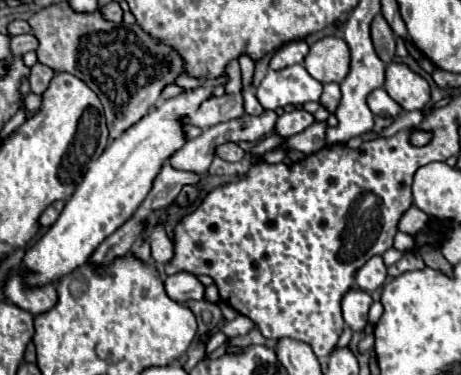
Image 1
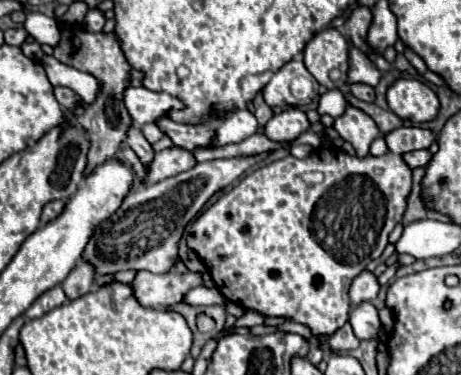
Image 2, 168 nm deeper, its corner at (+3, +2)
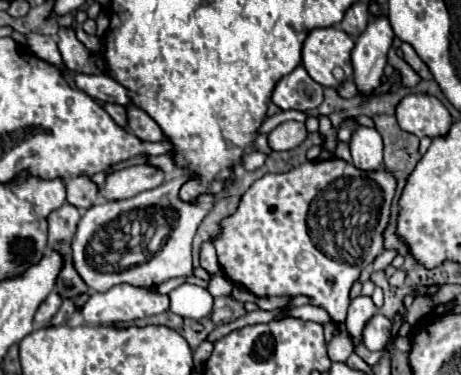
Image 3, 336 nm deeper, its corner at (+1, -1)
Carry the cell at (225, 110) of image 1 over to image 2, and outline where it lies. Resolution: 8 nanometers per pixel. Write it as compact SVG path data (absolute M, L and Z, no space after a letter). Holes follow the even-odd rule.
M130 87L124 93L124 103L138 125L154 123L160 117L170 115L172 109L184 109L184 103L170 93L156 93L146 87Z

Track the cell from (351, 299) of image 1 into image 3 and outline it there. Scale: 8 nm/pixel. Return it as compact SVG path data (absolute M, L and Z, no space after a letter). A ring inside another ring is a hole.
M374 314L364 328L362 342L368 350L382 350L388 344L390 336L392 336L392 322L382 314Z

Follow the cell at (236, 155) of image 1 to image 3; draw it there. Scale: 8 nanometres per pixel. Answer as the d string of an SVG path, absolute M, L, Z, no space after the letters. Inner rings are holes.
M134 104L126 106L126 118L128 118L128 130L148 142L162 142L164 134L160 130L160 126L140 108L136 108Z

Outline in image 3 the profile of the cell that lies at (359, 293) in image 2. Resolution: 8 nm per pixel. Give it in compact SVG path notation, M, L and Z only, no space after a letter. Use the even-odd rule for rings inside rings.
M358 296L350 302L348 318L346 318L344 326L346 326L350 340L354 340L354 346L358 346L362 342L362 330L374 314L376 314L376 308L368 296Z

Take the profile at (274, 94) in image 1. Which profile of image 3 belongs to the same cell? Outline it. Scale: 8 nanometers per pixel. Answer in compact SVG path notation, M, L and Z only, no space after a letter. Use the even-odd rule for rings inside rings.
M296 66L274 88L272 102L280 110L308 112L308 110L314 110L322 104L322 90L324 88L308 76L304 66Z

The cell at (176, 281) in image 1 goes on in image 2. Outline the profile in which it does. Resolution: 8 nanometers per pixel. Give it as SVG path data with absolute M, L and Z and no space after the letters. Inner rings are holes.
M138 271L136 279L132 281L138 301L144 307L154 307L154 309L180 303L184 295L198 285L202 285L198 273L174 273L174 271L162 275Z

